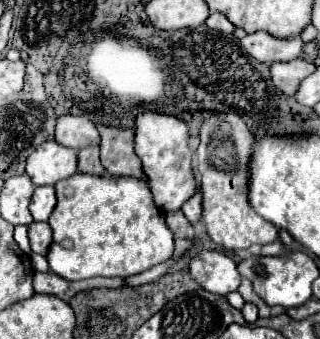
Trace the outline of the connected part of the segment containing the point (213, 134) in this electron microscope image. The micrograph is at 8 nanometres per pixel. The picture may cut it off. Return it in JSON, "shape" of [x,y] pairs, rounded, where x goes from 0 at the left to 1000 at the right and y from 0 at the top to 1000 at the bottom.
{"shape":[[[678,333],[641,351],[628,375],[628,428],[616,440],[616,499],[628,516],[634,640],[653,699],[709,740],[772,735],[778,723],[834,723],[872,705],[872,676],[828,652],[778,605],[778,475],[797,410],[734,333]]]}

